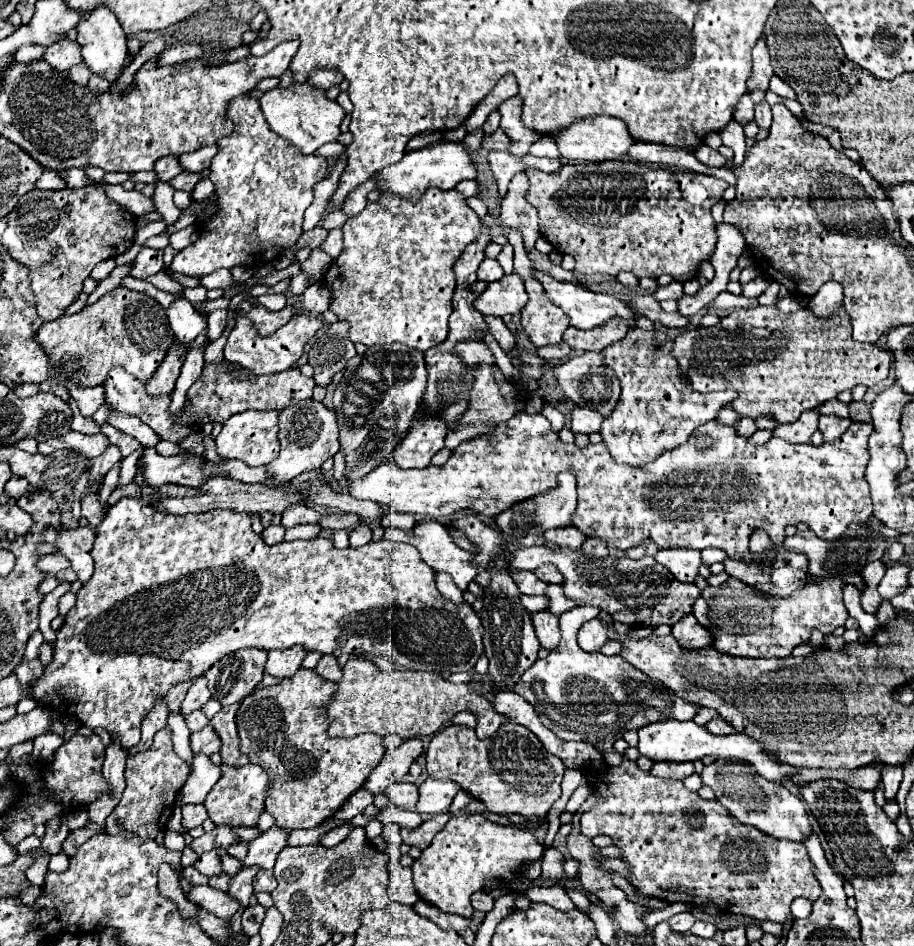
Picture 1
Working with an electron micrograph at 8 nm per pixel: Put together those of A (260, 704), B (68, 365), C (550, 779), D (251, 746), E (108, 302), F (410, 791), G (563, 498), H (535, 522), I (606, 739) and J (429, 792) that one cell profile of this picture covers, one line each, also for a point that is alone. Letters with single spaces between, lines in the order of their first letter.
A D
B E
C
F
G H
I
J

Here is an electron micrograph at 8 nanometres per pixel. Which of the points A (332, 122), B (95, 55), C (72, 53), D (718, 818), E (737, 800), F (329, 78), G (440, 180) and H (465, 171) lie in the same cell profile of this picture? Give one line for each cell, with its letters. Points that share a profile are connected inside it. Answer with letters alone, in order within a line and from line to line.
A
B
C
D
E
F
G H

